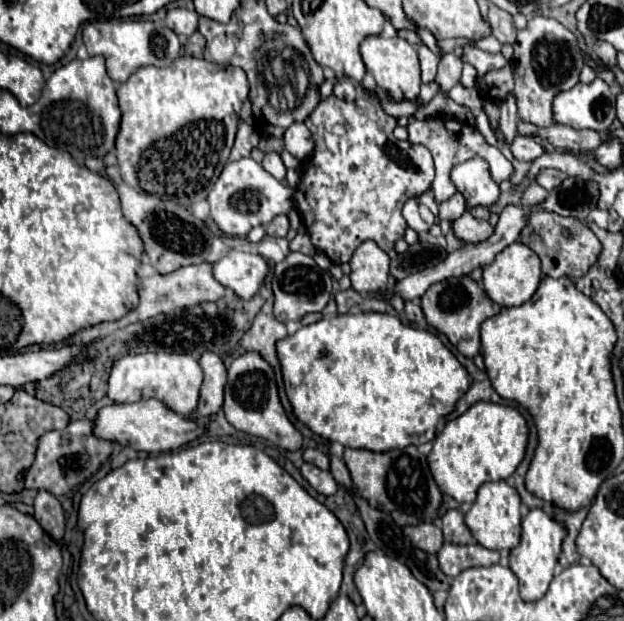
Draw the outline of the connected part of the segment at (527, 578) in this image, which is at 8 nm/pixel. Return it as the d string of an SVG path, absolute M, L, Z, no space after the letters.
M539 508L529 510L529 514L521 520L521 542L509 552L509 568L519 580L519 594L525 602L535 602L547 592L549 582L553 578L553 570L557 566L557 556L561 552L559 546L563 538L565 528Z

